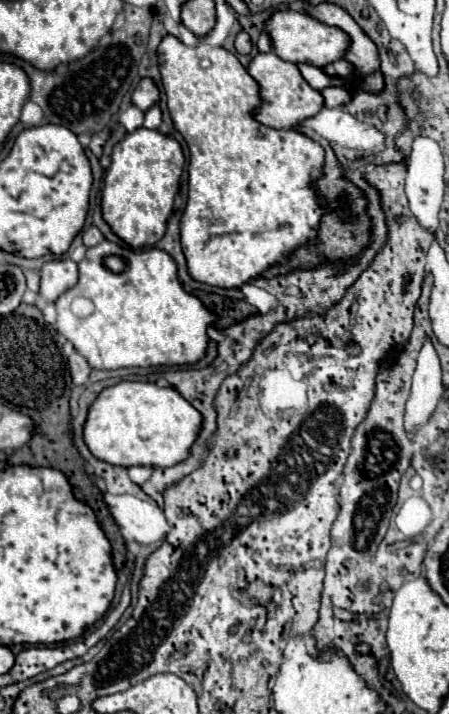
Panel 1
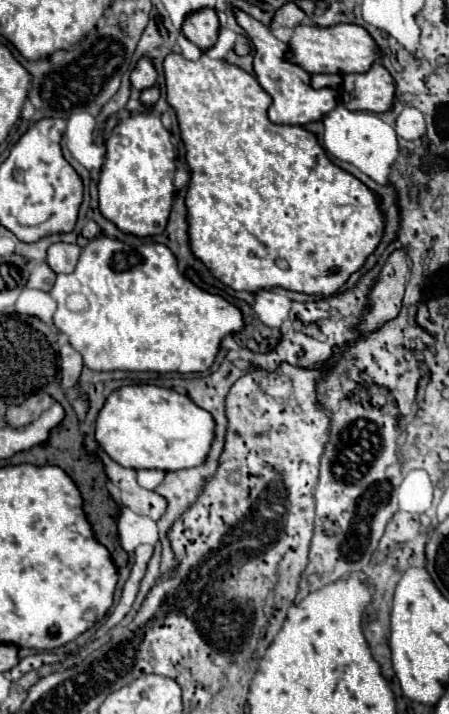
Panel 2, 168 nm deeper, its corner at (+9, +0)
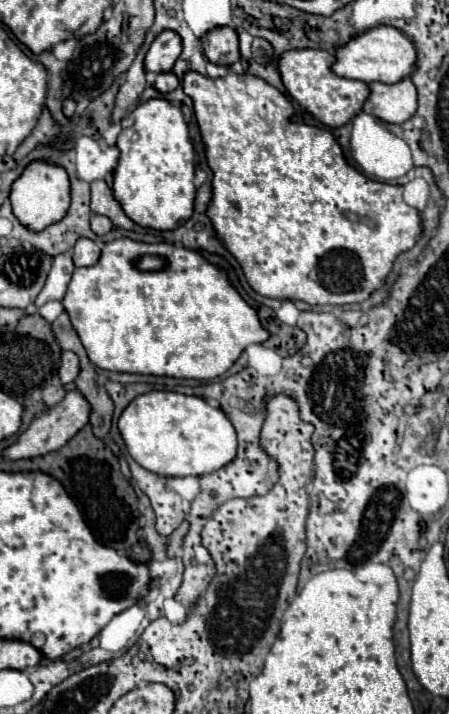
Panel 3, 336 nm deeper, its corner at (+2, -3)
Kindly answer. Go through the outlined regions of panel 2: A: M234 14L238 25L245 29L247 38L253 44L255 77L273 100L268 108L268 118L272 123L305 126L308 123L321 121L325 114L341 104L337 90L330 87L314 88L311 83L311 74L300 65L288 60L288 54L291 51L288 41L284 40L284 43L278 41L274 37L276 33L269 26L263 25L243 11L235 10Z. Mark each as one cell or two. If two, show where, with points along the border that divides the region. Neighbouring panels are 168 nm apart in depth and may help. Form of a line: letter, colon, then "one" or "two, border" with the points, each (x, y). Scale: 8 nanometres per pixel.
A: one

